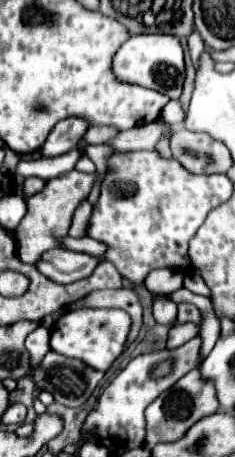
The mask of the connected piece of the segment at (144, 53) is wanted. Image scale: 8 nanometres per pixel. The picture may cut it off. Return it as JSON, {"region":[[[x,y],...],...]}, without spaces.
{"region":[[[131,35],[113,57],[113,75],[119,81],[141,85],[165,93],[171,99],[177,99],[183,89],[185,65],[183,65],[183,47],[177,37],[169,35]]]}

